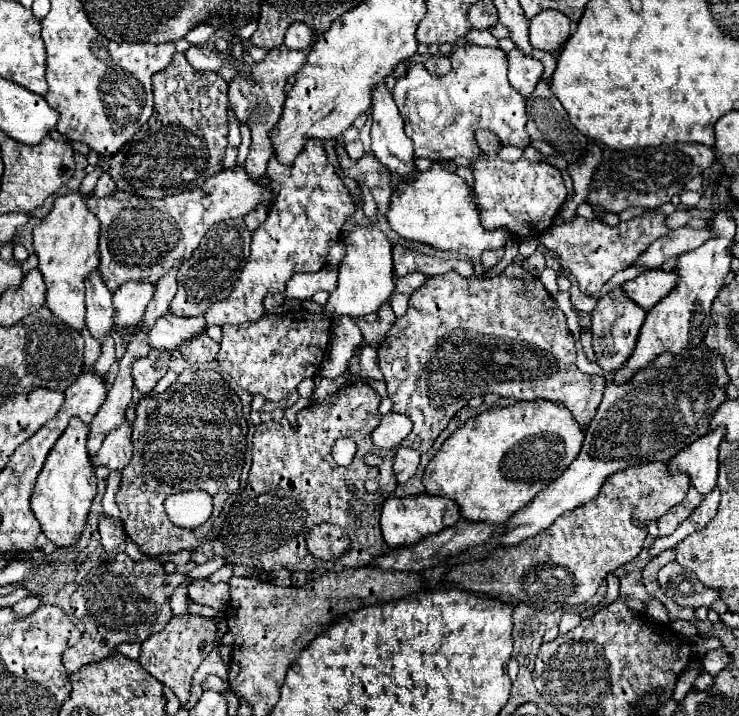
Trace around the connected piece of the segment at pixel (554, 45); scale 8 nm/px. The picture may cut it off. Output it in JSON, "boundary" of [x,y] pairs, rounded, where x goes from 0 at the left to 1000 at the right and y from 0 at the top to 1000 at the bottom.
{"boundary":[[[736,13],[717,29],[717,60],[736,71],[752,71],[771,49],[771,27],[752,13]]]}

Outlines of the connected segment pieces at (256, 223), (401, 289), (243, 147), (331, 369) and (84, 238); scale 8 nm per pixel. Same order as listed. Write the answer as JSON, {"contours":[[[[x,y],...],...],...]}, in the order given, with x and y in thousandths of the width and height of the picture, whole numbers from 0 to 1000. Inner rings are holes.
{"contours":[[[[349,289],[346,295],[341,295],[341,297],[336,297],[336,300],[330,303],[333,317],[336,317],[336,323],[338,323],[338,325],[344,325],[344,323],[357,311],[360,297],[363,297],[363,292],[360,292],[360,289]]],[[[555,381],[555,384],[549,384],[549,387],[539,387],[536,390],[536,406],[539,409],[560,409],[566,401],[571,401],[574,395],[576,395],[576,384],[571,384],[571,381]]],[[[325,175],[325,186],[327,186],[327,200],[325,200],[325,211],[322,211],[322,230],[330,230],[330,222],[336,216],[336,205],[338,205],[338,180],[336,180],[336,175]]],[[[455,443],[449,454],[449,479],[444,485],[444,507],[433,513],[433,527],[455,529],[465,521],[474,501],[479,499],[482,487],[490,479],[490,465],[476,443]]],[[[97,267],[73,281],[73,292],[46,317],[46,353],[51,356],[51,376],[60,384],[62,395],[62,426],[65,432],[92,457],[111,462],[116,448],[116,423],[114,423],[114,392],[116,387],[135,373],[133,351],[133,325],[135,311],[119,295],[116,278]]]]}

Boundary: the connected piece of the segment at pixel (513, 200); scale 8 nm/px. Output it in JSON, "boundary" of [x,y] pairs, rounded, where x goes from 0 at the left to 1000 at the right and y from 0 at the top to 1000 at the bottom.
{"boundary":[[[648,180],[644,183],[644,196],[650,200],[652,211],[663,214],[660,222],[644,222],[644,228],[639,228],[639,239],[641,239],[641,272],[644,284],[650,284],[652,292],[652,311],[660,320],[671,320],[671,317],[687,317],[690,323],[696,323],[696,328],[704,325],[717,325],[717,331],[728,331],[733,323],[739,323],[739,317],[747,314],[752,297],[758,295],[758,289],[766,281],[766,261],[763,261],[763,250],[760,242],[739,228],[739,225],[679,225],[674,219],[674,194],[659,180]]]}

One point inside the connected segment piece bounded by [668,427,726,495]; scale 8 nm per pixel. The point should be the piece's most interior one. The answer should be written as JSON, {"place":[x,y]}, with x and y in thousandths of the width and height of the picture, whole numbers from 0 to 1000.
{"place":[947,642]}

